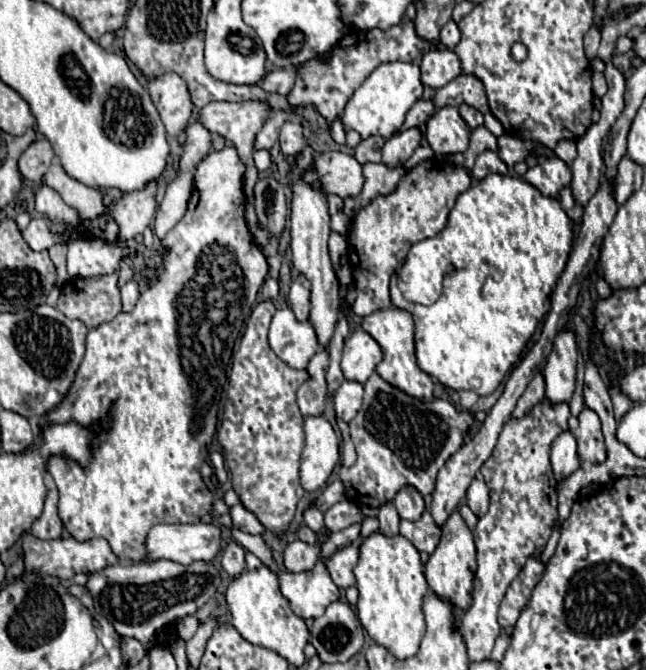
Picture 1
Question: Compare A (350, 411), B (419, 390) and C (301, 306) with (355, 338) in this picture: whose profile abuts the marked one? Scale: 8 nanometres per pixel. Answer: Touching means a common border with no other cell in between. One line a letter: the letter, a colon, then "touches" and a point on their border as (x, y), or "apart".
A: touches (354, 381)
B: touches (376, 342)
C: apart

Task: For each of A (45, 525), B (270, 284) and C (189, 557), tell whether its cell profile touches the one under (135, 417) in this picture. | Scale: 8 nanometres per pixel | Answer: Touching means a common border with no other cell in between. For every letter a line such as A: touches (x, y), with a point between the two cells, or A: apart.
A: touches (57, 508)
B: touches (261, 286)
C: touches (167, 523)

